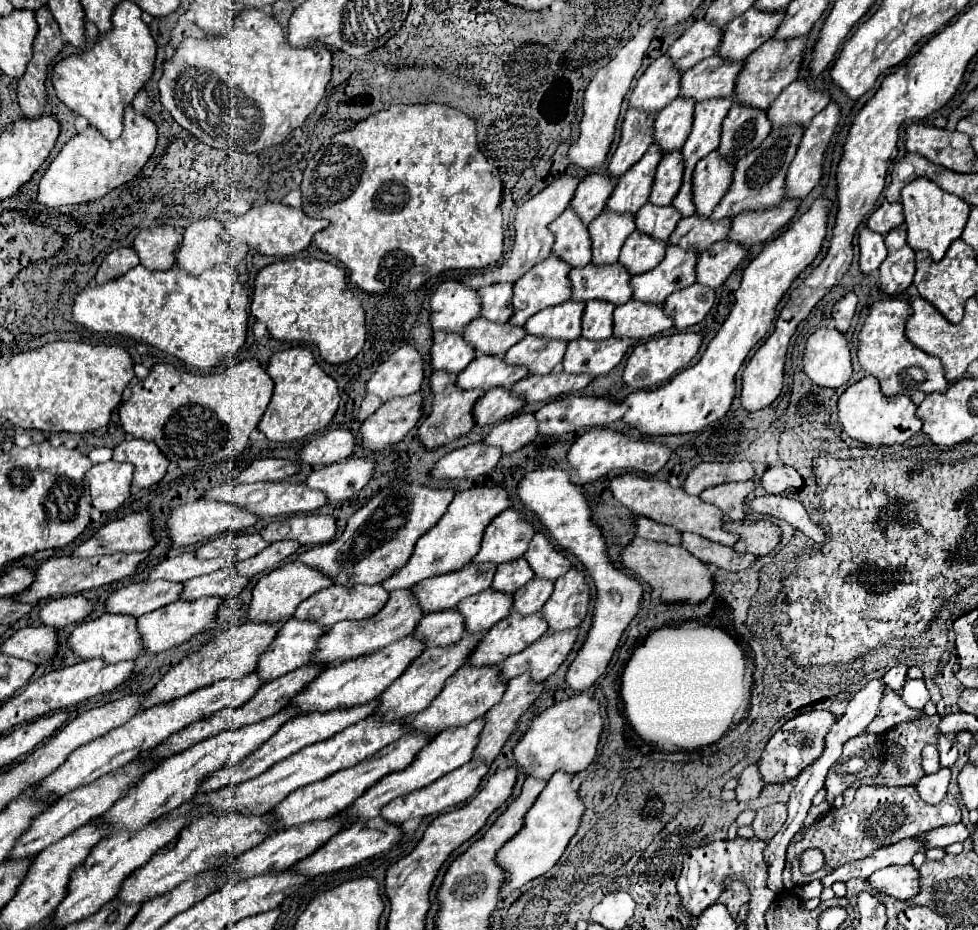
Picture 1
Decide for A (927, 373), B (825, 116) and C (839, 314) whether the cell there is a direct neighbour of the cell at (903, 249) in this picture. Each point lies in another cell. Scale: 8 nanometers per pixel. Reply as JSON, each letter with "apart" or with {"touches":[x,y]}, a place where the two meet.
{"A":{"touches":[895,296]},"B":"apart","C":"apart"}

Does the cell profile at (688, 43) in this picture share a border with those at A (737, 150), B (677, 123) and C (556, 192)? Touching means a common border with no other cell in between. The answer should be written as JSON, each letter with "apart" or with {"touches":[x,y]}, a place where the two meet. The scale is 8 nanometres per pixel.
{"A":"apart","B":"apart","C":"apart"}

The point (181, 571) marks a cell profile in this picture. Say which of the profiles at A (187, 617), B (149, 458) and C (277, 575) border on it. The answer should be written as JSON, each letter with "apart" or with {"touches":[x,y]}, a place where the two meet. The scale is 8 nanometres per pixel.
{"A":"apart","B":"apart","C":"apart"}

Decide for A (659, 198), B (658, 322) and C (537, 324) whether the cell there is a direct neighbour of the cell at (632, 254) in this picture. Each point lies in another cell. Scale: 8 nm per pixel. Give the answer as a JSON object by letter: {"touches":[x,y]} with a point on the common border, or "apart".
{"A":"apart","B":"apart","C":"apart"}

